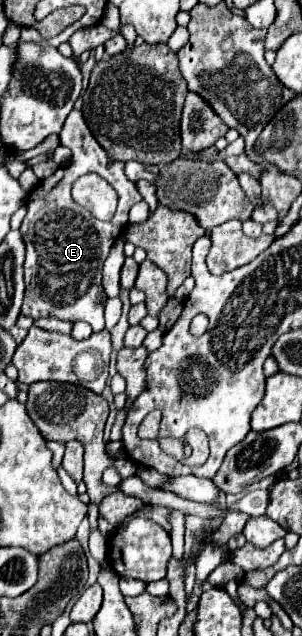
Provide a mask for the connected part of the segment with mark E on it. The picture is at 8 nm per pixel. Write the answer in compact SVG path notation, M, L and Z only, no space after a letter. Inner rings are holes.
M72 110L72 114L68 114L60 132L60 144L72 150L72 158L66 166L60 166L52 176L42 180L30 192L26 202L28 214L20 226L22 238L26 242L26 296L22 314L32 316L34 320L40 316L52 316L70 322L84 320L94 328L94 332L100 332L104 328L106 304L106 294L102 288L102 264L112 244L120 238L128 224L130 206L140 202L142 196L138 194L136 184L130 182L124 174L124 162L110 162L108 152L96 142L80 110ZM88 172L96 172L106 182L110 182L114 190L118 190L118 210L108 222L96 220L70 196L72 182Z

